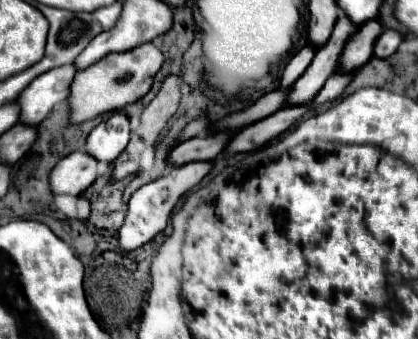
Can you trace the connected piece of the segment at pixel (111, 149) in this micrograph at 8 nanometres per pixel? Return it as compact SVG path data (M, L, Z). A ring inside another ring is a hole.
M121 112L113 114L109 120L101 122L87 138L87 148L99 162L113 162L129 144L129 118Z

